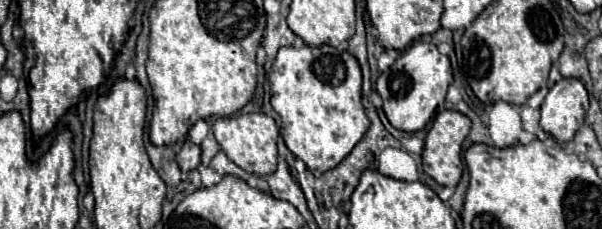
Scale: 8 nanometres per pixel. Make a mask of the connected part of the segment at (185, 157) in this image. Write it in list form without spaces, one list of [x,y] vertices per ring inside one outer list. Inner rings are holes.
[[[186,141],[186,143],[180,147],[180,151],[178,151],[178,155],[176,155],[176,161],[178,161],[178,165],[180,165],[182,171],[192,171],[192,169],[196,169],[196,167],[200,165],[200,145],[196,145],[196,143],[192,143],[192,141]]]

